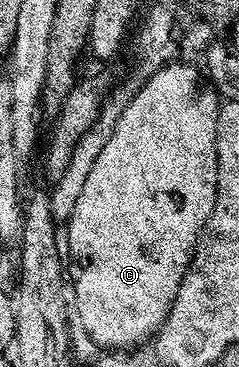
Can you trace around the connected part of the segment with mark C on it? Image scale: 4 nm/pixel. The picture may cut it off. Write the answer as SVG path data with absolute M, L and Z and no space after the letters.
M174 60L168 66L163 66L159 72L155 72L150 78L144 79L141 83L141 89L134 94L131 101L125 106L125 111L119 116L119 120L115 124L115 128L111 132L111 140L107 140L107 144L103 144L103 152L99 152L98 158L95 159L95 165L91 168L91 173L87 176L87 180L83 183L83 192L79 192L79 200L75 200L75 212L71 212L71 216L67 220L69 226L69 246L67 242L67 278L77 289L77 310L75 306L75 318L83 324L83 329L93 341L94 347L100 348L102 351L110 350L129 350L130 348L140 347L142 344L148 343L156 334L157 329L165 323L165 317L171 312L171 304L175 304L175 296L179 292L179 284L183 284L183 276L187 272L187 268L191 264L193 254L197 250L197 242L201 239L201 232L205 229L207 220L213 211L215 204L215 196L217 195L217 111L219 109L219 95L212 85L207 81L206 75L200 69L196 70L193 66L184 66L181 60Z

